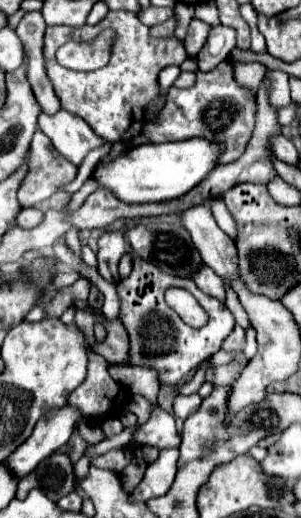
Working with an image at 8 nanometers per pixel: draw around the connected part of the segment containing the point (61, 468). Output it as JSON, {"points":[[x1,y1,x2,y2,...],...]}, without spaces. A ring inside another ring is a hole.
{"points":[[54,452,50,458,38,464,34,472,20,478,16,498,24,500,28,492,34,488,50,496,52,502,58,502,62,496,68,496,70,492,74,492,76,476,74,476,74,466,70,456,66,452]]}

